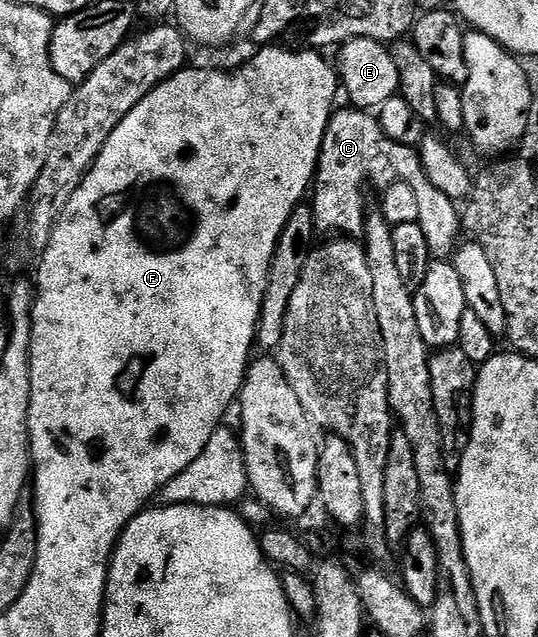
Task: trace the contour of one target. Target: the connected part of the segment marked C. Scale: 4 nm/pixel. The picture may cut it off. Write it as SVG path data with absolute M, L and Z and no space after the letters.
M354 107L336 108L331 115L331 121L327 125L327 130L321 143L321 152L319 152L319 168L313 182L313 196L309 204L315 213L315 227L320 234L327 233L331 235L359 235L363 232L365 224L365 208L359 202L359 176L364 173L371 181L383 181L387 183L392 180L391 169L396 174L398 180L408 184L415 189L417 193L418 206L420 208L420 217L418 219L420 227L425 231L427 242L431 248L431 256L435 259L447 259L455 252L456 245L460 244L461 236L461 209L456 202L449 199L449 195L441 195L433 183L425 175L421 167L421 159L418 152L410 145L393 143L385 131L381 131L381 123L374 112L365 109L356 109Z

